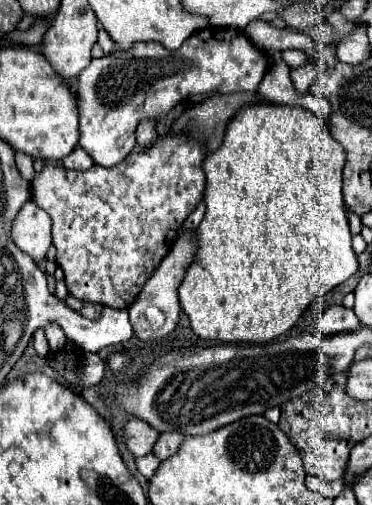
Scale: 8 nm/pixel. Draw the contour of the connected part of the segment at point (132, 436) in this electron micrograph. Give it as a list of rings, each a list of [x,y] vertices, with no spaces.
[[[129,419],[127,425],[125,425],[125,437],[123,437],[123,441],[125,441],[127,449],[135,457],[143,457],[143,455],[151,453],[157,437],[159,437],[159,431],[151,429],[141,419]]]

